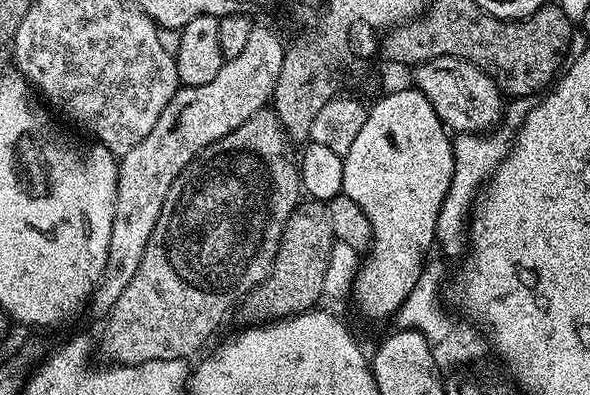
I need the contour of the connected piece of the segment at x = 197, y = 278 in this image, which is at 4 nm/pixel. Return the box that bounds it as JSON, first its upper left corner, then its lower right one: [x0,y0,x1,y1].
[103,110,301,365]

